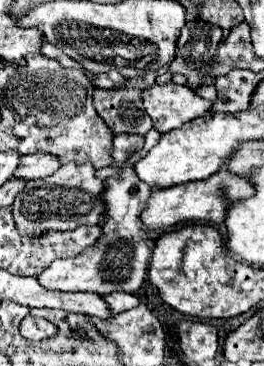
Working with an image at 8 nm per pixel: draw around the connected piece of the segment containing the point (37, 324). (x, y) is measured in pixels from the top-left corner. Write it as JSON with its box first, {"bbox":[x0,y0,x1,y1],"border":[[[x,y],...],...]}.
{"bbox":[21,315,57,341],"border":[[[27,315],[23,321],[21,321],[21,335],[29,341],[41,341],[41,339],[49,339],[57,333],[55,325],[49,323],[47,319],[43,317],[31,317]]]}

